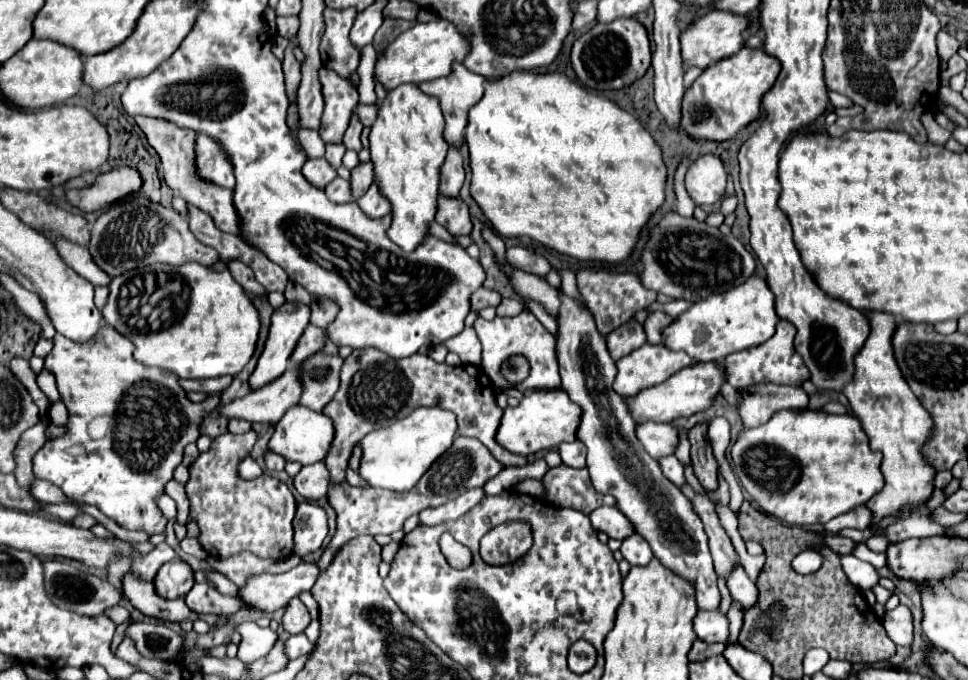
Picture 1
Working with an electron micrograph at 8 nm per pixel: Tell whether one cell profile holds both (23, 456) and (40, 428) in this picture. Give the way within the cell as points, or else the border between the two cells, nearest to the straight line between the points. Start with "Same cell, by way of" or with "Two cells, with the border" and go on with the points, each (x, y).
Same cell, by way of (36, 444)

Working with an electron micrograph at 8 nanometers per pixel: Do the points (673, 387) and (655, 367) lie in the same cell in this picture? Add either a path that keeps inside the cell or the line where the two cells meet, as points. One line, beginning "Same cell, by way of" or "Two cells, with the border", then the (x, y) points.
Two cells, with the border (628, 401), (635, 398), (645, 389), (663, 384), (668, 378), (671, 378), (680, 370), (687, 368), (693, 363)

